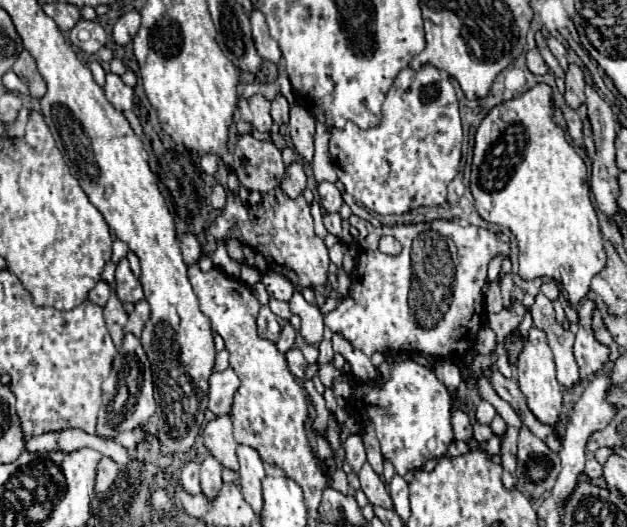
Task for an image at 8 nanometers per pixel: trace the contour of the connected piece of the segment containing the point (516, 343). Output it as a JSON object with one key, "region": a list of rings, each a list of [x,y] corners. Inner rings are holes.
{"region":[[[527,312],[527,316],[521,320],[521,324],[515,328],[515,334],[509,334],[505,338],[505,352],[507,352],[507,358],[509,358],[509,364],[517,364],[517,358],[523,350],[523,344],[525,344],[525,334],[529,334],[533,322],[531,322],[531,314]]]}

